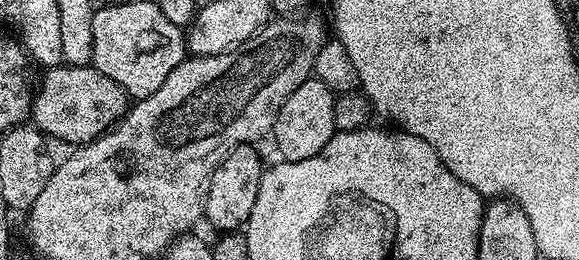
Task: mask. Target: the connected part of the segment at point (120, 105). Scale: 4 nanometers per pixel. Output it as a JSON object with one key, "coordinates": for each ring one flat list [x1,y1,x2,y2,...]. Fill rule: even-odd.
{"coordinates":[[60,66,46,69,42,74,43,81,40,82,39,88,37,84,37,91,33,96,33,124,52,141,64,140,65,143,71,144,70,146,88,144,114,128,127,113,127,92,117,82,113,82,113,78,105,78,105,74,101,74,94,66]]}

